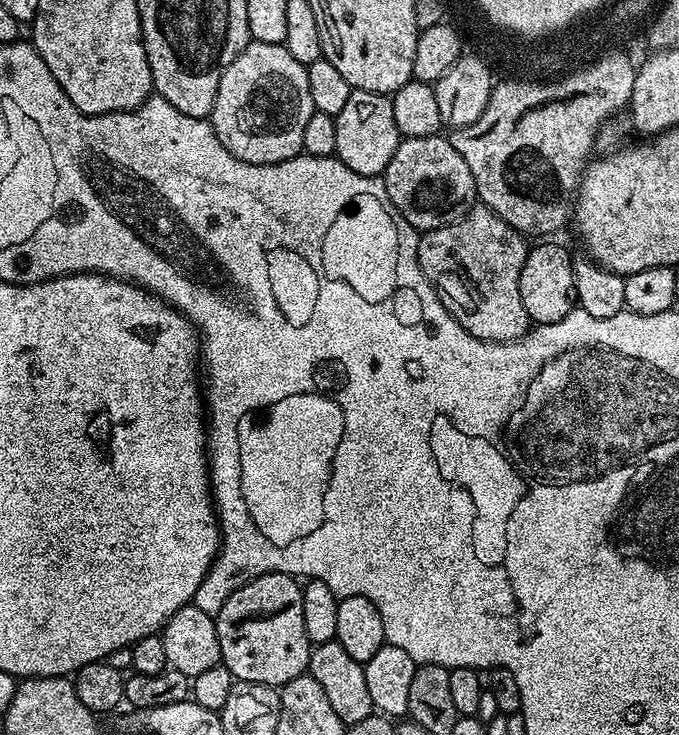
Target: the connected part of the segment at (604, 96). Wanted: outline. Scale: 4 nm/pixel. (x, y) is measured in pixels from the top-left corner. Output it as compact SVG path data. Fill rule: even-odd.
M616 50L609 51L587 66L579 67L576 71L571 71L554 82L543 84L541 87L537 87L537 82L534 79L501 79L501 84L499 81L493 87L490 102L486 102L486 110L482 110L482 118L478 118L478 122L470 122L470 126L462 126L451 133L450 139L454 150L458 150L458 154L462 154L462 162L466 162L466 166L470 166L470 174L474 174L474 186L476 187L479 203L490 209L494 214L498 214L498 218L502 218L511 228L523 234L525 238L548 238L551 237L548 236L551 232L556 232L559 228L566 227L567 224L569 227L574 216L574 205L577 200L577 193L580 190L580 180L583 179L584 170L588 167L590 157L593 155L598 130L607 122L610 116L625 111L632 103L637 65L632 64L630 57L614 51Z

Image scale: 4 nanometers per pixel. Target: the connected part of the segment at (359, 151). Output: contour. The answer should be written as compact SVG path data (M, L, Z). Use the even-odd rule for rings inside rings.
M354 90L346 106L342 106L342 114L335 116L338 130L338 146L336 159L341 160L354 174L363 176L380 176L390 166L390 158L394 158L394 150L398 150L401 142L400 131L394 122L394 106L391 99L383 92L367 92Z

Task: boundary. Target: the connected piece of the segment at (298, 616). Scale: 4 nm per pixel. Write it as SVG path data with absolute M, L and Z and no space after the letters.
M271 572L254 578L246 586L234 590L230 598L226 598L222 610L214 619L220 663L226 666L226 670L230 670L233 681L258 682L279 689L286 682L307 673L310 645L306 622L302 622L302 588L297 577L288 576L284 572Z

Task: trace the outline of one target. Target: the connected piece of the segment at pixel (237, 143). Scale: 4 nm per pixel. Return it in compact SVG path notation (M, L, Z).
M249 42L226 66L226 74L218 82L210 123L218 142L242 162L251 164L281 164L304 152L302 136L306 134L306 122L310 122L316 111L314 98L310 98L310 78L308 69L283 44Z

